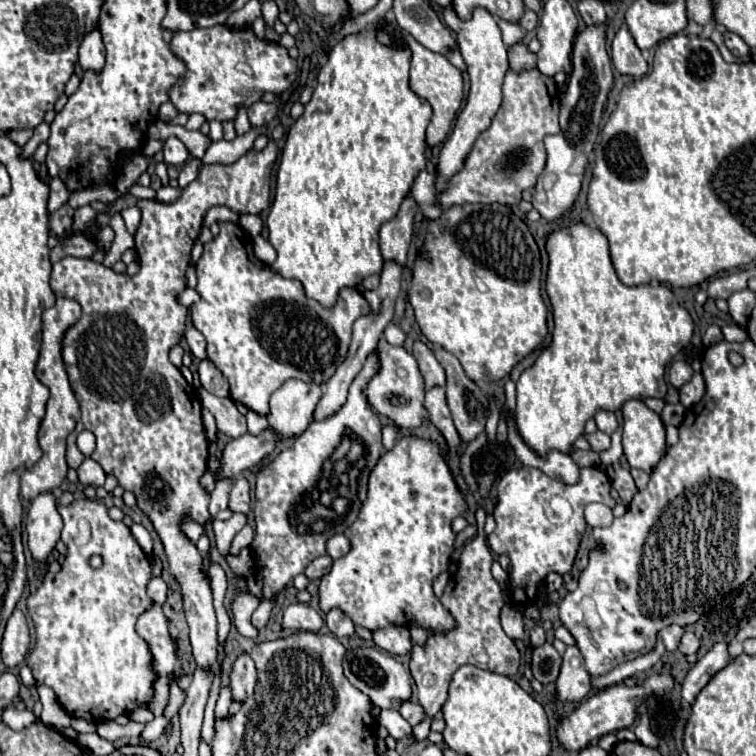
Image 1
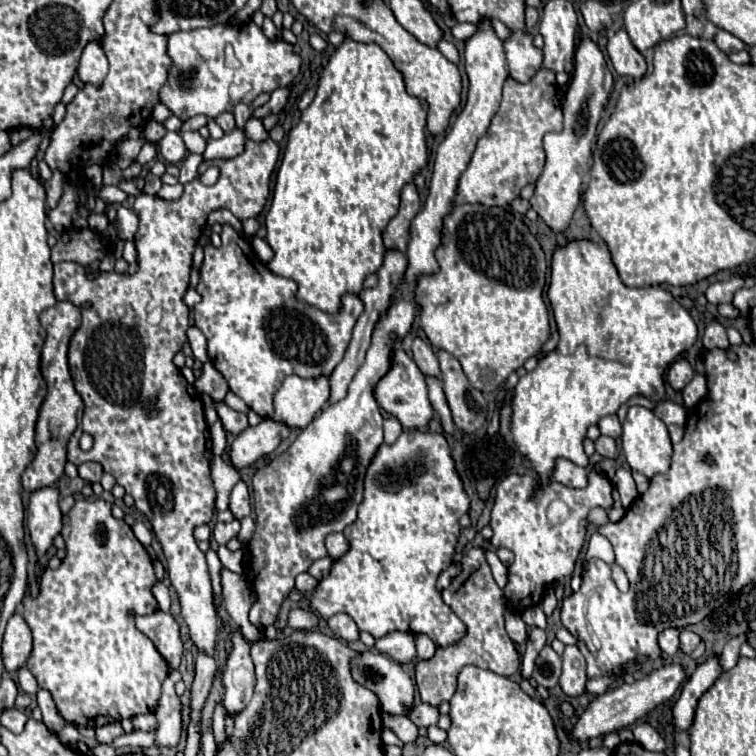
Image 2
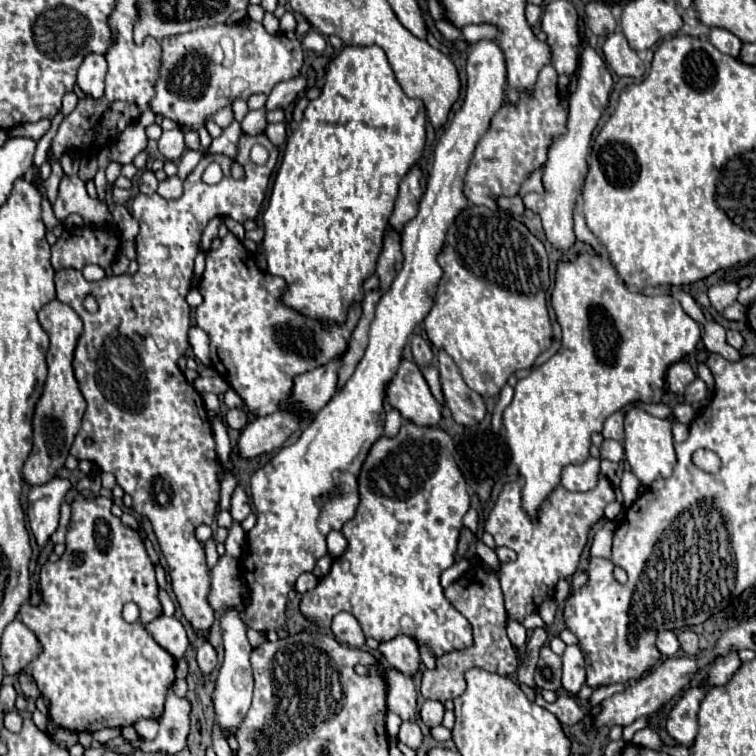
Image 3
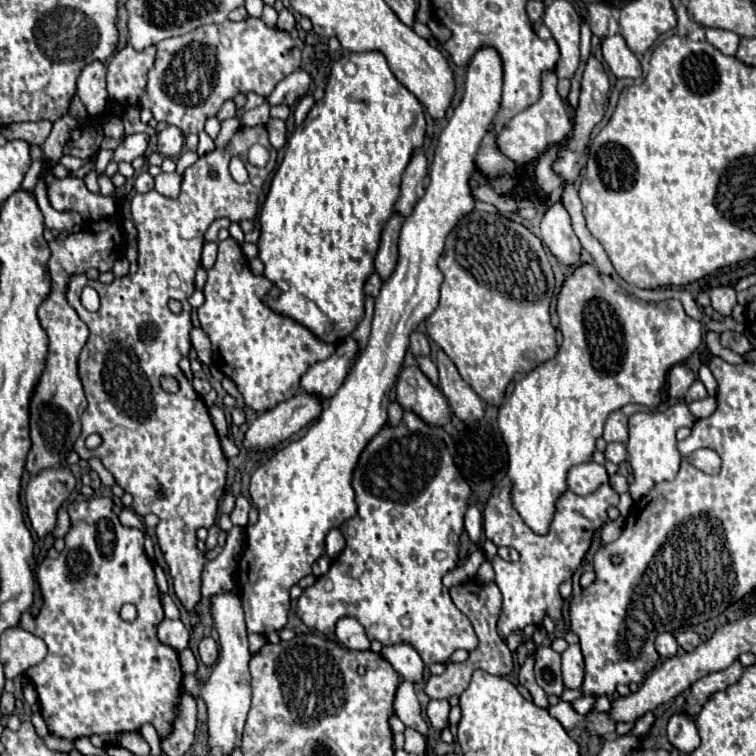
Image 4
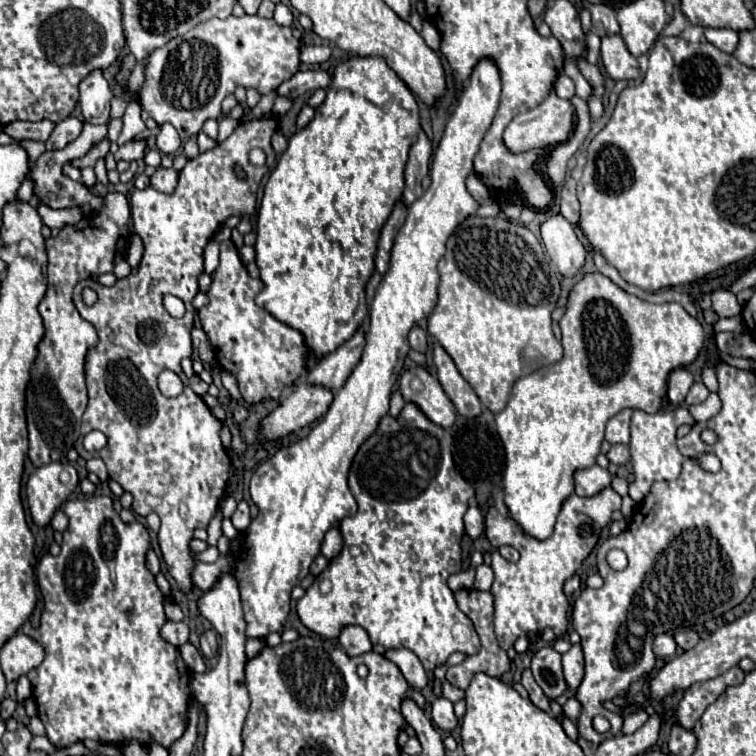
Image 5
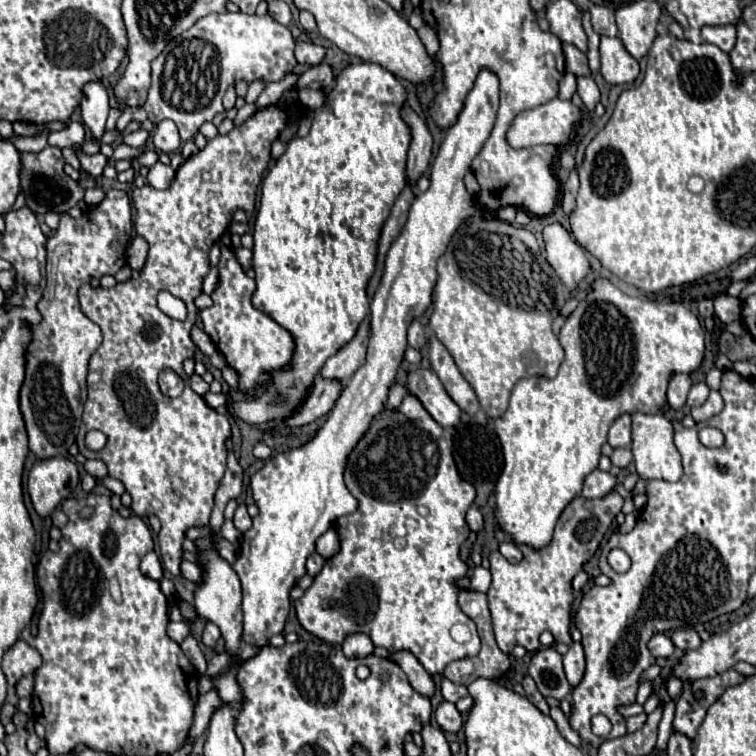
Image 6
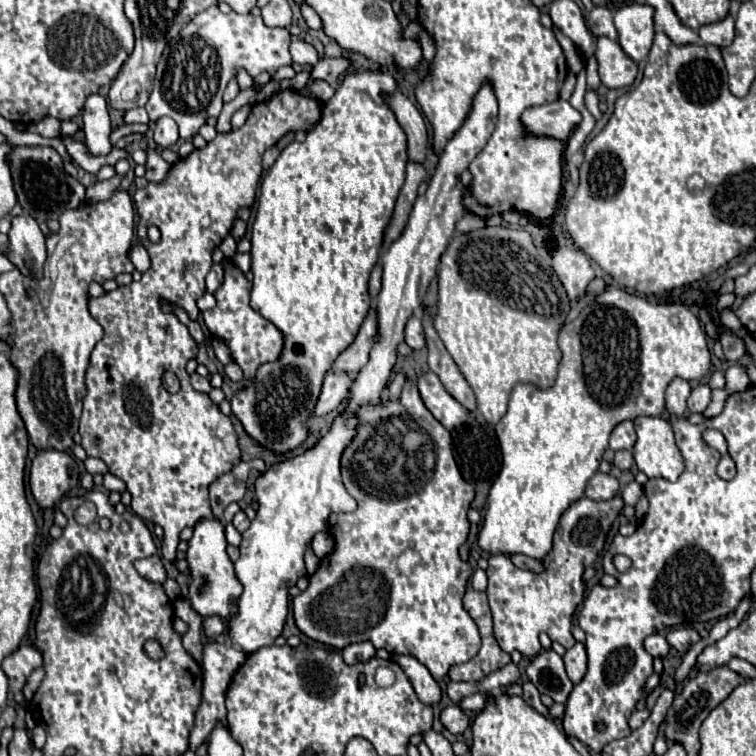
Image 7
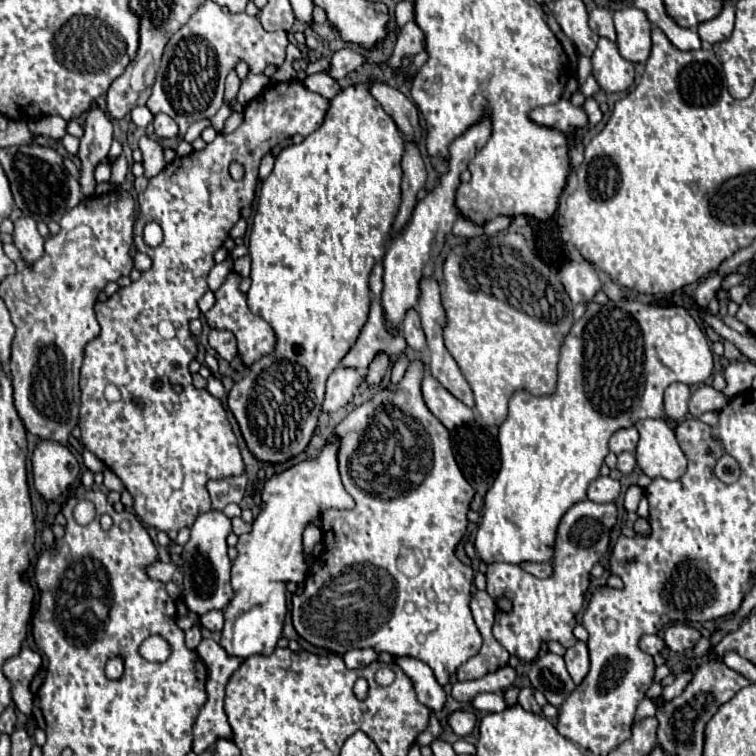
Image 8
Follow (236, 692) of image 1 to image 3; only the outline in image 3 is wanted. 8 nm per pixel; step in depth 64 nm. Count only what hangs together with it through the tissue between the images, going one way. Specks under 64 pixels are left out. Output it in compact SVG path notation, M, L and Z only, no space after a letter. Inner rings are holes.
M228 610L222 614L220 626L224 630L224 662L220 668L220 674L216 678L216 690L212 694L214 708L216 708L216 720L224 728L224 732L234 732L236 726L242 722L244 714L250 708L252 700L252 688L254 688L254 676L250 672L250 652L252 646L246 638L246 624L242 622L240 614L234 610Z

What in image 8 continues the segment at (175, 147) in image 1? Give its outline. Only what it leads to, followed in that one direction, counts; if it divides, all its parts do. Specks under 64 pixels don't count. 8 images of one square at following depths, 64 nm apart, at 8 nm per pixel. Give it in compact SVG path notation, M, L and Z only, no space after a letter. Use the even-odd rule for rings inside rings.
M158 114L154 116L154 132L162 140L174 140L178 138L178 124L170 116Z

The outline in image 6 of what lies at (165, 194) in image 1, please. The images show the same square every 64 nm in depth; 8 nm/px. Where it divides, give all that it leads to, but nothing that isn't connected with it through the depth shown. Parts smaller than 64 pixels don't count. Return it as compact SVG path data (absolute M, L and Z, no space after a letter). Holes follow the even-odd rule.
M158 162L158 164L154 164L154 166L150 168L148 182L150 182L154 188L158 188L158 190L166 190L166 188L170 188L174 176L176 176L176 172L174 172L170 166L164 166L162 162Z

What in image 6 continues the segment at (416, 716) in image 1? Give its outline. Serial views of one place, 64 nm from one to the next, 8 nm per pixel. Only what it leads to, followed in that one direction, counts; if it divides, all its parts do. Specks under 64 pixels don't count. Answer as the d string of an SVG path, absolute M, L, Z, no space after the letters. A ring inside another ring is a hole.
M440 702L438 708L434 710L434 716L436 716L436 722L438 726L444 730L444 732L458 732L460 726L462 726L462 716L460 712L456 710L456 706L452 702Z

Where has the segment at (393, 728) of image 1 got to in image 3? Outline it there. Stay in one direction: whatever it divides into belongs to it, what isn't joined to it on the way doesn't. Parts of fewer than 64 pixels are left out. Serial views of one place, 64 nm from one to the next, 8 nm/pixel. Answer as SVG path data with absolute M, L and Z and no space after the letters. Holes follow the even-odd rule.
M402 722L400 724L400 732L398 732L398 738L410 746L412 750L416 750L422 742L422 730L418 726L418 722Z

